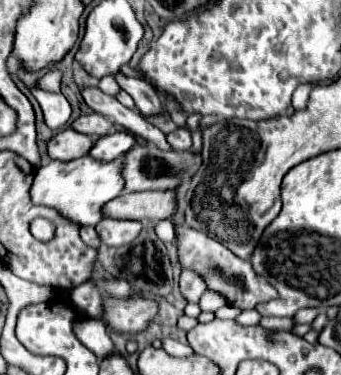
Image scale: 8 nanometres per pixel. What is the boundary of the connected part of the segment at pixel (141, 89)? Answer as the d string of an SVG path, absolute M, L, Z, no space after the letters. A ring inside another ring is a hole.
M120 72L114 74L114 80L118 82L120 90L128 92L128 94L134 98L136 108L138 108L142 114L150 116L150 114L162 114L162 112L164 112L162 100L160 100L160 96L154 92L152 86L142 84L142 80L124 76L124 74L120 74Z

